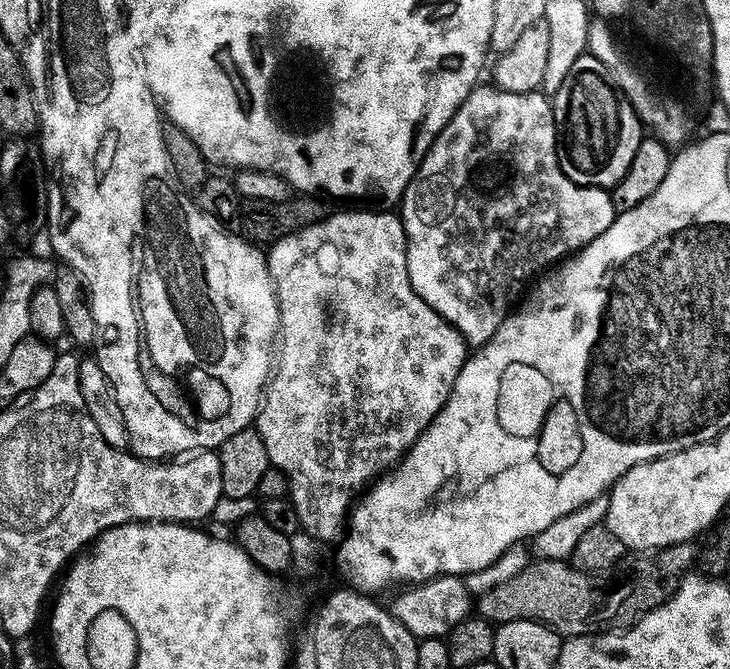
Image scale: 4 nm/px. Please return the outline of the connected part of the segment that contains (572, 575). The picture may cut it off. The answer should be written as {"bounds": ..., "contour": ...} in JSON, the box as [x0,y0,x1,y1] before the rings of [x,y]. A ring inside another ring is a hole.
{"bounds":[478,543,698,638],"contour":[[[691,543],[676,544],[673,548],[662,548],[651,554],[640,554],[635,558],[625,559],[624,563],[611,573],[612,581],[609,584],[604,581],[607,579],[603,575],[578,572],[568,562],[536,560],[517,577],[481,595],[478,600],[478,612],[493,626],[519,620],[533,620],[546,625],[547,628],[553,628],[561,638],[619,634],[633,628],[646,614],[661,608],[679,590],[681,580],[693,571],[698,560],[697,549],[692,547]]]}

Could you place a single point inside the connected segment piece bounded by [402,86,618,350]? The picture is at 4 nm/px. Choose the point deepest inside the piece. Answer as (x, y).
(490, 207)

